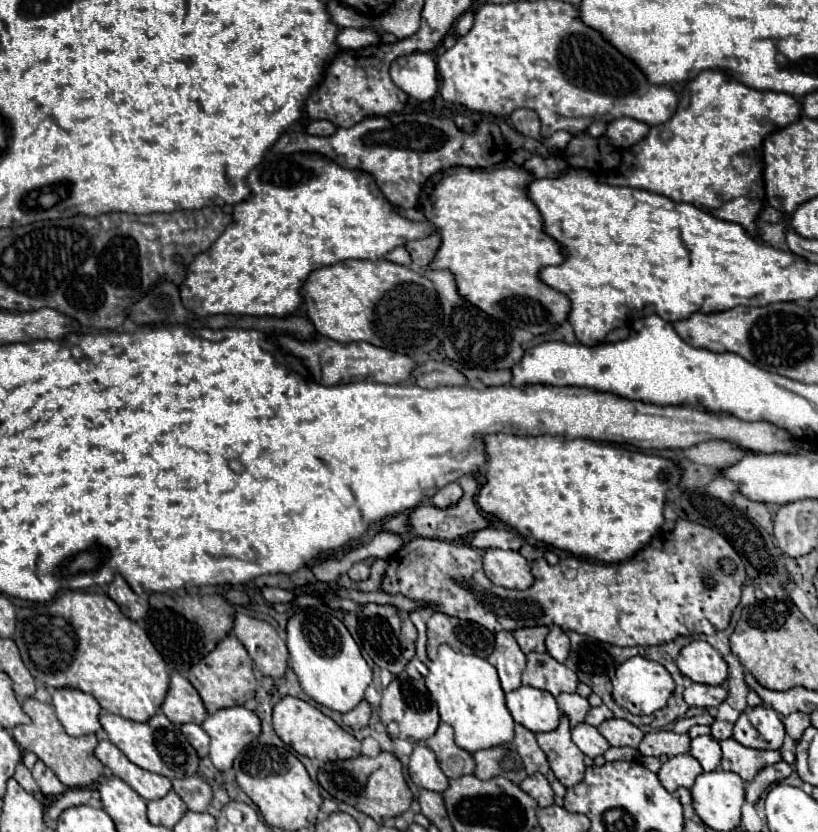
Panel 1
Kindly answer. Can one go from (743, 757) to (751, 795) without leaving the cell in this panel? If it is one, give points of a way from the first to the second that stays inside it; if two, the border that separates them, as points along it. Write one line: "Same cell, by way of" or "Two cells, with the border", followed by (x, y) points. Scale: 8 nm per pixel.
Two cells, with the border (746, 784), (754, 780), (756, 774), (758, 774), (760, 770), (766, 768), (766, 766), (777, 764), (778, 762), (781, 762), (783, 760)

